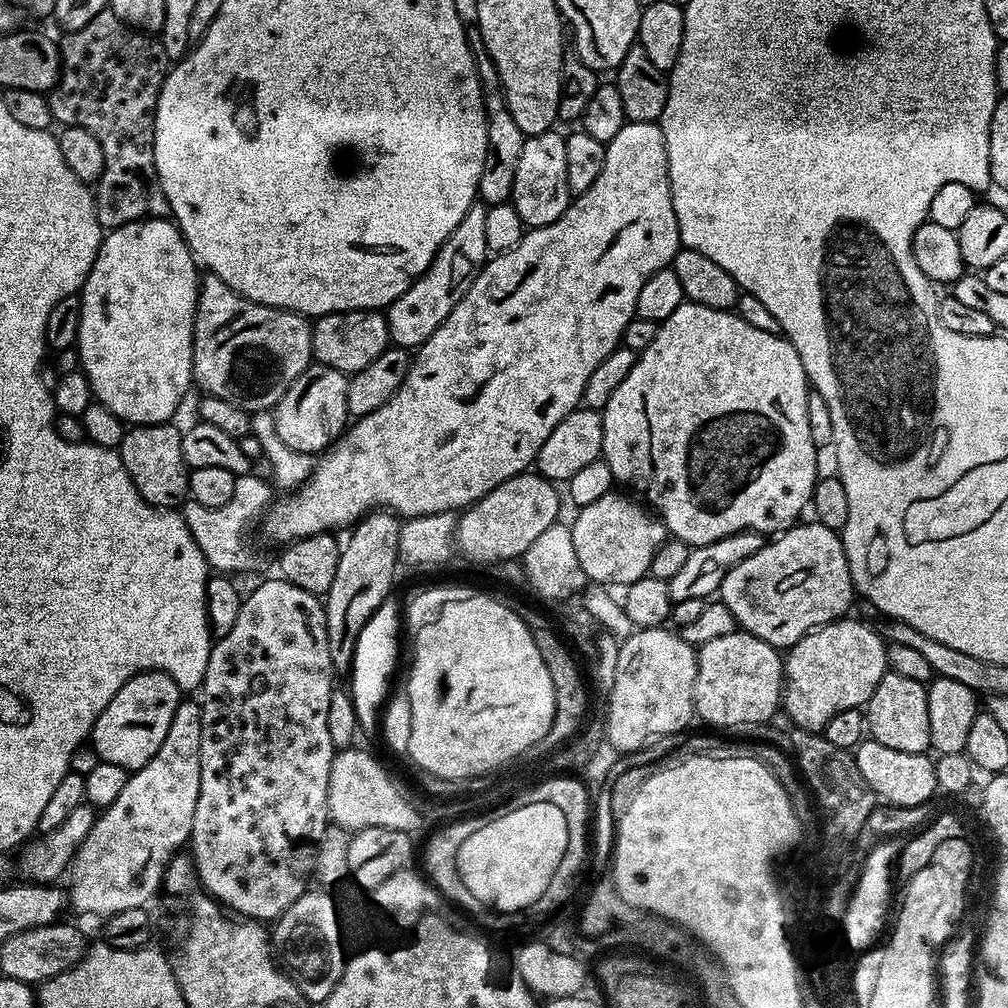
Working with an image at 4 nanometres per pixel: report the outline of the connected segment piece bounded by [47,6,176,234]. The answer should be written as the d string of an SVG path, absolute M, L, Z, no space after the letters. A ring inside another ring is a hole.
M109 6L99 12L90 22L86 22L86 26L82 26L82 30L74 30L73 32L64 32L58 40L60 50L60 78L54 91L47 97L49 109L52 111L53 121L68 120L75 127L85 128L86 130L94 130L94 134L102 142L104 153L106 154L106 162L104 163L104 173L100 175L99 180L95 181L94 191L96 194L96 213L98 214L98 222L100 228L106 234L111 234L129 228L135 224L168 224L175 221L174 206L170 202L170 198L166 194L166 190L160 185L160 175L158 174L158 162L156 161L156 135L158 134L158 118L160 117L160 103L162 102L162 94L164 88L168 84L168 77L173 71L174 62L168 57L168 51L164 49L163 43L159 39L151 40L151 35L145 34L143 31L137 30L131 24L126 23L122 18L118 18L118 14L114 14L114 10Z

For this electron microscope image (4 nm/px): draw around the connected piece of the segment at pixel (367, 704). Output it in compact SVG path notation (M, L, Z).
M393 597L383 600L378 610L371 615L358 638L354 658L354 674L348 689L355 707L357 727L363 734L372 738L380 732L380 709L389 693L388 684L394 672L398 658L398 626L402 620L398 618L398 604Z

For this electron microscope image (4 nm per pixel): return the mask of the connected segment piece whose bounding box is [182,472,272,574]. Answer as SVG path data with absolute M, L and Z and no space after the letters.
M253 472L250 475L236 477L235 496L230 498L225 506L208 507L190 498L182 508L193 535L200 541L212 568L219 573L237 574L236 572L252 570L260 564L261 553L255 545L250 544L250 537L264 504L269 500L272 486L266 478L265 481L258 476Z

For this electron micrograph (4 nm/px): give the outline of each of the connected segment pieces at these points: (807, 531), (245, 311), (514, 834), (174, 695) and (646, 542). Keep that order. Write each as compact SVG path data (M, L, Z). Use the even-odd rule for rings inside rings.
M797 518L782 530L756 540L718 578L714 592L734 614L737 625L750 634L769 642L790 639L800 628L841 611L844 591L849 591L848 575L842 562L840 543L833 529L822 526L811 518Z
M203 262L197 263L194 268L196 274L196 302L192 312L192 379L201 388L209 388L218 394L222 394L222 398L234 400L236 405L245 410L267 409L269 402L278 398L282 394L282 388L286 386L294 374L298 374L298 370L303 368L307 357L307 334L308 325L305 317L298 316L294 312L288 312L284 308L271 308L270 306L262 306L258 302L250 302L250 298L242 298L242 294L238 294L235 290L225 282L210 265Z
M548 804L525 806L520 812L511 812L504 820L477 830L476 836L468 839L468 848L462 854L464 872L468 872L468 881L479 892L482 902L494 906L494 910L507 912L529 912L546 899L550 890L554 890L554 882L558 882L558 874L562 874L562 862L566 862L566 830L560 828L556 808L548 808Z
M142 672L126 682L114 694L110 706L98 714L98 722L94 722L91 730L90 745L97 752L99 763L118 766L126 774L148 768L158 758L158 750L162 750L174 722L180 717L180 699L180 687L161 672Z
M614 490L606 491L598 499L594 499L590 503L583 505L578 510L580 512L570 527L576 556L587 579L591 583L605 586L616 584L620 588L626 588L629 584L647 575L648 559L651 557L654 548L664 540L667 532L665 527L658 522L656 517L651 516L642 504L635 502L629 497L626 497L626 499L614 492Z

